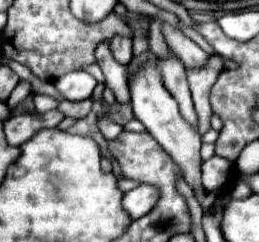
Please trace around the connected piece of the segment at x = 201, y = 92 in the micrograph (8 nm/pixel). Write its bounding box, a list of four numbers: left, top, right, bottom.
[187,56,226,134]

